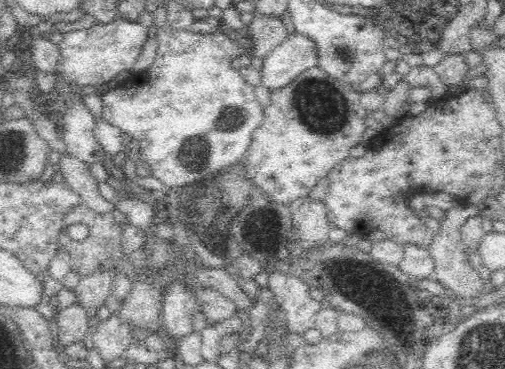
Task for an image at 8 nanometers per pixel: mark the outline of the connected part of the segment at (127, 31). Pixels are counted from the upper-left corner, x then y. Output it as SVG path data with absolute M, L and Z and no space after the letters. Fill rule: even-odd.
M118 18L110 24L92 24L90 28L66 32L64 40L60 42L62 60L58 66L58 74L64 76L66 82L74 82L78 86L108 84L110 80L116 80L120 72L132 72L146 42L148 28L144 28L136 20L126 18Z

